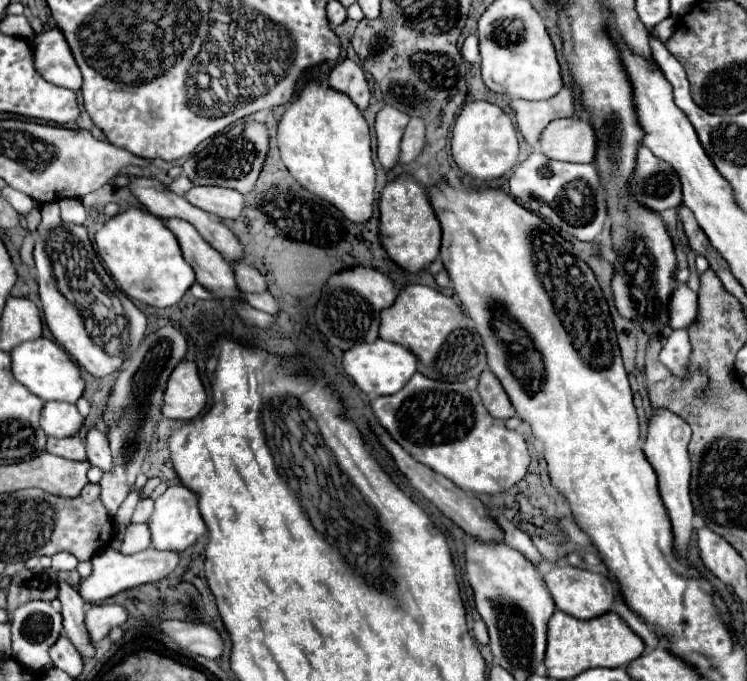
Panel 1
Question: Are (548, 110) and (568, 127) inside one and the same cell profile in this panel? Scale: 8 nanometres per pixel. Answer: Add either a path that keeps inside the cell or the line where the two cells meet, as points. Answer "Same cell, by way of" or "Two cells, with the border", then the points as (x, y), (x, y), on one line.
Two cells, with the border (539, 148), (539, 140), (541, 134), (543, 133), (543, 130), (545, 130), (545, 128), (553, 120), (570, 118), (577, 115)

